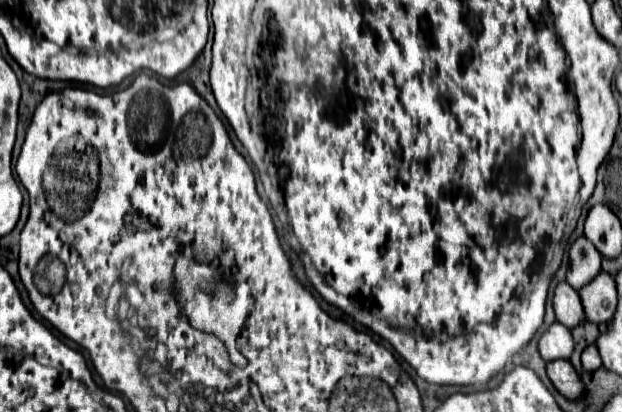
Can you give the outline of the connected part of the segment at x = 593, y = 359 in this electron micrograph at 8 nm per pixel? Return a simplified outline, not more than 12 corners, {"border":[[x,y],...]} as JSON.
{"border":[[592,344],[582,352],[582,368],[594,372],[602,366],[598,348]]}

